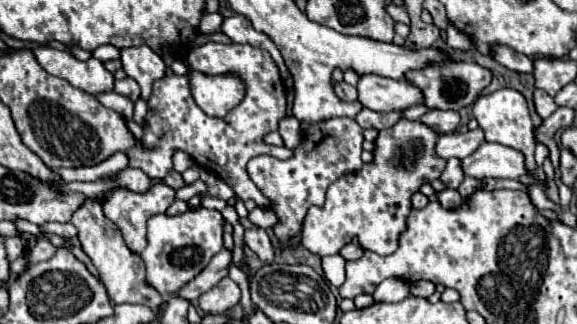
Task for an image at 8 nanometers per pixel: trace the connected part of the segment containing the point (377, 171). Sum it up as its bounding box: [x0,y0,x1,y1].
[302,117,446,257]

